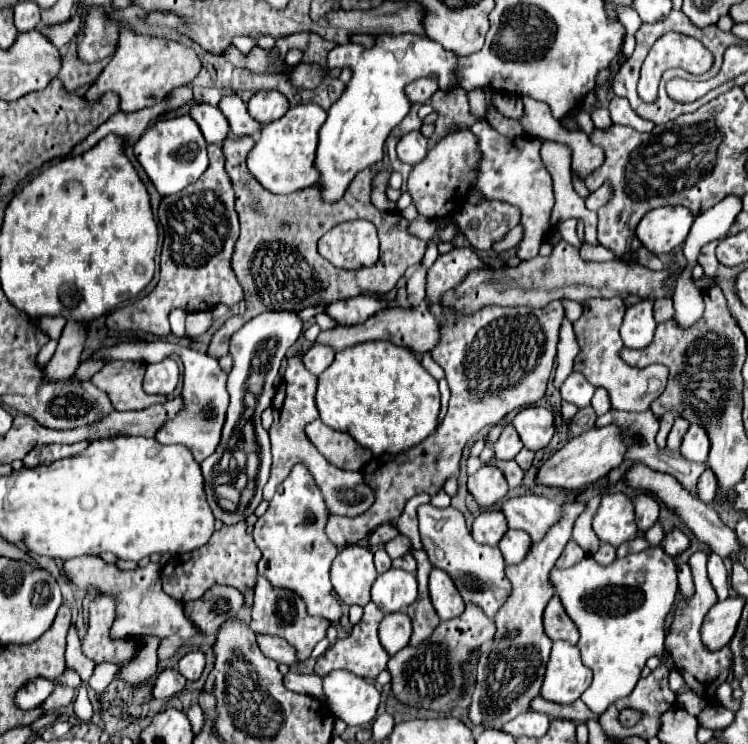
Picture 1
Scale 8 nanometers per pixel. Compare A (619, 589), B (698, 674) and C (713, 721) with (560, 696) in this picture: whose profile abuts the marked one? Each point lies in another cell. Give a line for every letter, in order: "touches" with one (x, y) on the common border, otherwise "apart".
A: touches (587, 667)
B: apart
C: apart

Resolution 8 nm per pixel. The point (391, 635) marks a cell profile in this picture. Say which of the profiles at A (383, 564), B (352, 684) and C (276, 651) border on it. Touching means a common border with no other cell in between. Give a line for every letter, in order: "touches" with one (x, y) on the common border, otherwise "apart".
A: apart
B: apart
C: apart

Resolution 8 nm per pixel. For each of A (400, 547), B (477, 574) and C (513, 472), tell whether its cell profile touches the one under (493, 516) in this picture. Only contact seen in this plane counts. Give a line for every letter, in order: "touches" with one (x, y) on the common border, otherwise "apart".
A: apart
B: touches (478, 541)
C: apart

